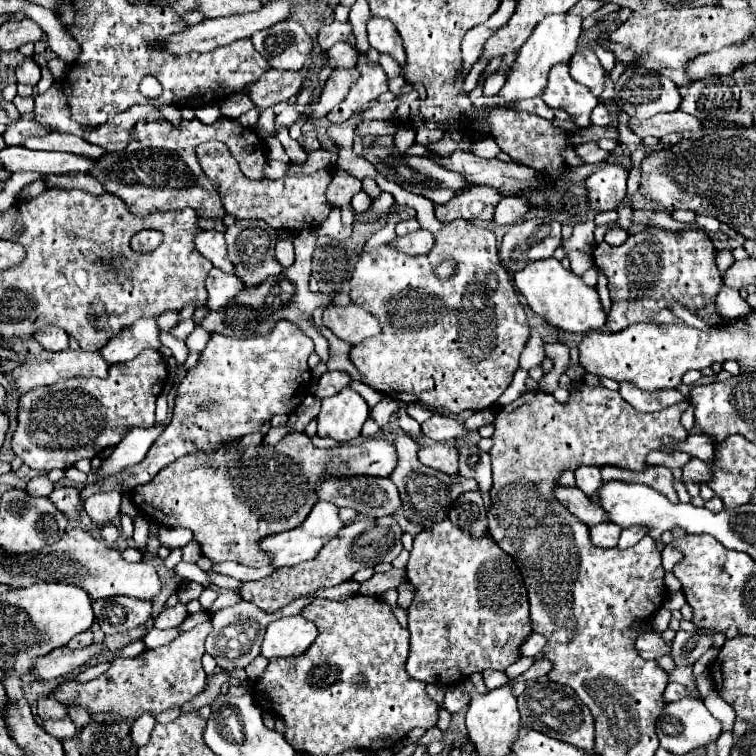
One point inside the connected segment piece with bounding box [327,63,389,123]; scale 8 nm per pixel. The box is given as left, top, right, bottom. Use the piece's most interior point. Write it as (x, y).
(372, 82)

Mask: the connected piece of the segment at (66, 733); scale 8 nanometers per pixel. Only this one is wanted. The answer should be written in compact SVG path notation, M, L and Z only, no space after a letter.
M69 717L49 719L49 721L43 723L43 729L45 729L49 735L57 737L57 739L71 739L71 737L75 735L75 731L77 731L75 723L73 723Z

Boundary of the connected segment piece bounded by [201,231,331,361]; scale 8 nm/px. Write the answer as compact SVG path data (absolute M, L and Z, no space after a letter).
M301 231L293 237L293 245L295 251L295 263L283 271L281 275L269 277L265 279L261 285L251 287L251 289L243 289L239 291L231 303L227 303L225 307L211 311L203 321L201 327L207 329L209 333L221 333L227 337L257 337L257 335L265 335L269 333L277 321L287 319L295 325L299 325L315 343L315 353L327 361L329 357L329 345L327 339L319 333L317 327L311 325L313 319L313 311L317 307L329 307L331 305L331 295L323 295L323 293L313 293L309 289L309 278L311 274L312 255L315 251L315 239L317 239L317 231Z

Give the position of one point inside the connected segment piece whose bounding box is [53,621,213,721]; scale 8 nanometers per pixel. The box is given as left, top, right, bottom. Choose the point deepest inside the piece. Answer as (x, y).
(170, 675)

